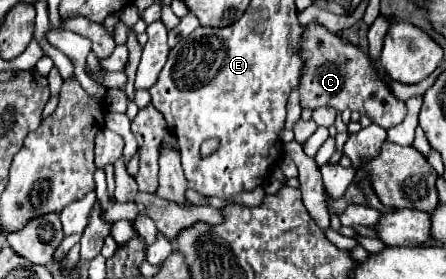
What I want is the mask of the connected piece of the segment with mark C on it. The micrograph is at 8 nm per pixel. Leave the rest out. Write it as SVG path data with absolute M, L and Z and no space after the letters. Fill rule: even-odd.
M309 25L307 31L303 33L301 57L305 57L305 73L299 85L303 107L317 109L329 105L337 111L343 109L359 111L361 115L367 115L373 123L381 125L383 129L395 127L405 119L407 115L405 103L391 95L385 81L379 77L379 71L375 69L373 61L359 47L345 43L341 37L333 35L331 31L319 25Z

